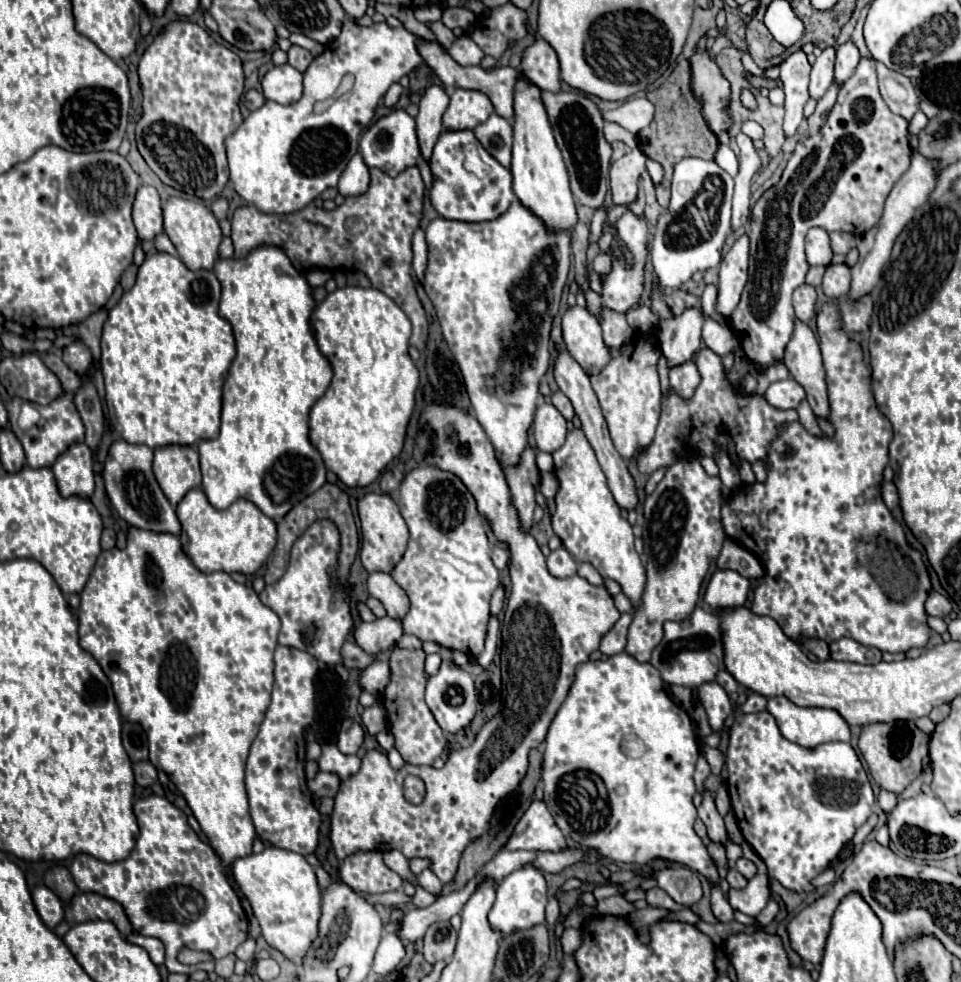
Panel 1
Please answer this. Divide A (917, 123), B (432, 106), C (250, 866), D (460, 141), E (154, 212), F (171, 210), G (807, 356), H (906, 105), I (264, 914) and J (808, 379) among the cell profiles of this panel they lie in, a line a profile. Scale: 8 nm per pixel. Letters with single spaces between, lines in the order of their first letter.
A
B
C I
D
E
F
G J
H

